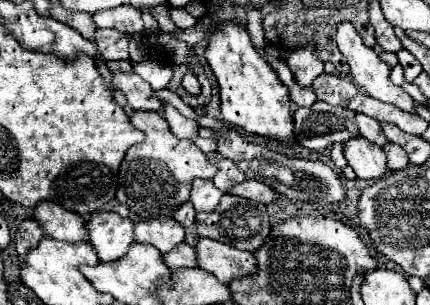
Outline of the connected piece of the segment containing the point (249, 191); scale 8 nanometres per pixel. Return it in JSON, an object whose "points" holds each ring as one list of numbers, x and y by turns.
{"points":[[246,180,238,186,234,186,230,190,230,194,250,198,250,200,256,200,256,202,262,202,262,204,272,204,274,200,278,200,278,194,270,186,266,186,264,182,258,182,258,180]]}

